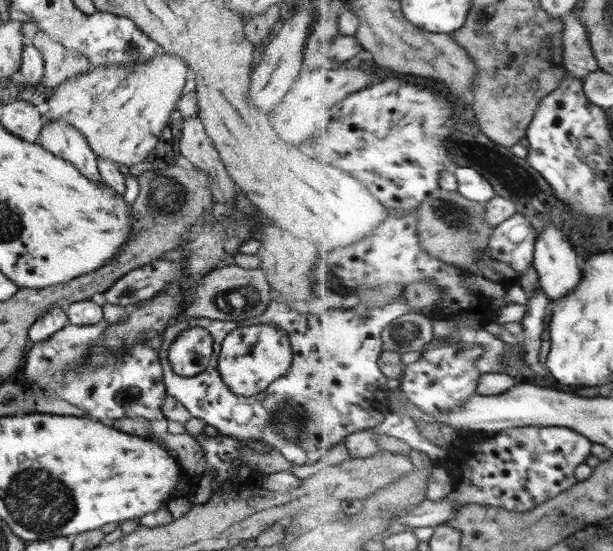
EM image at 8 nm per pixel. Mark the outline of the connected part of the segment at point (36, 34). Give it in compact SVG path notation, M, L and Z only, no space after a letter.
M31 22L23 24L26 44L34 45L43 56L45 71L41 84L54 89L66 80L91 70L91 64L83 54L55 42L53 36L48 36Z

